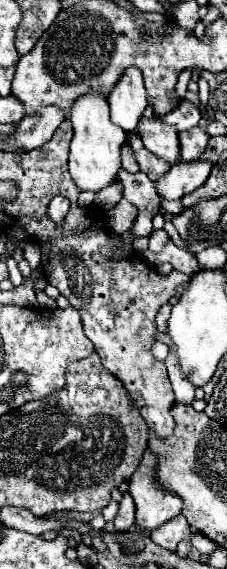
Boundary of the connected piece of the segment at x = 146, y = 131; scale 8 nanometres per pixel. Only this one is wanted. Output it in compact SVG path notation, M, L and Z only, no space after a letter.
M156 116L152 120L142 118L138 124L138 132L142 136L144 148L166 160L170 166L180 164L180 140L178 132L170 126L162 124Z

